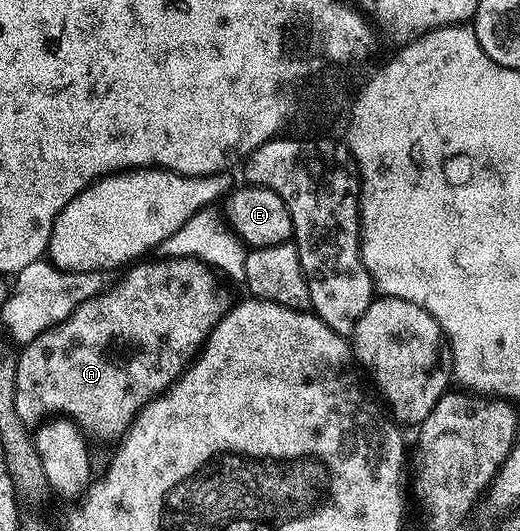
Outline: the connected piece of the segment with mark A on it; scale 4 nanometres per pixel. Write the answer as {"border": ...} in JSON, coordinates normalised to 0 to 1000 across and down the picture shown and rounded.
{"border":[[[333,486],[327,492],[294,490],[285,497],[279,493],[258,497],[240,510],[242,525],[227,533],[200,561],[188,561],[183,569],[167,565],[142,586],[142,593],[127,601],[113,614],[79,629],[48,646],[40,653],[35,669],[35,684],[31,685],[31,783],[38,783],[38,791],[46,791],[50,800],[65,806],[83,791],[98,783],[125,783],[148,795],[152,804],[167,819],[183,817],[188,825],[219,825],[233,827],[235,819],[248,810],[250,800],[258,795],[258,785],[269,772],[275,772],[285,759],[302,750],[306,742],[317,742],[325,734],[329,723],[337,719],[350,704],[352,697],[373,680],[383,659],[396,650],[400,633],[408,625],[408,618],[415,618],[415,610],[427,597],[435,593],[438,569],[427,563],[427,546],[419,540],[421,525],[415,522],[413,510],[402,501],[383,493],[371,486]]]}

